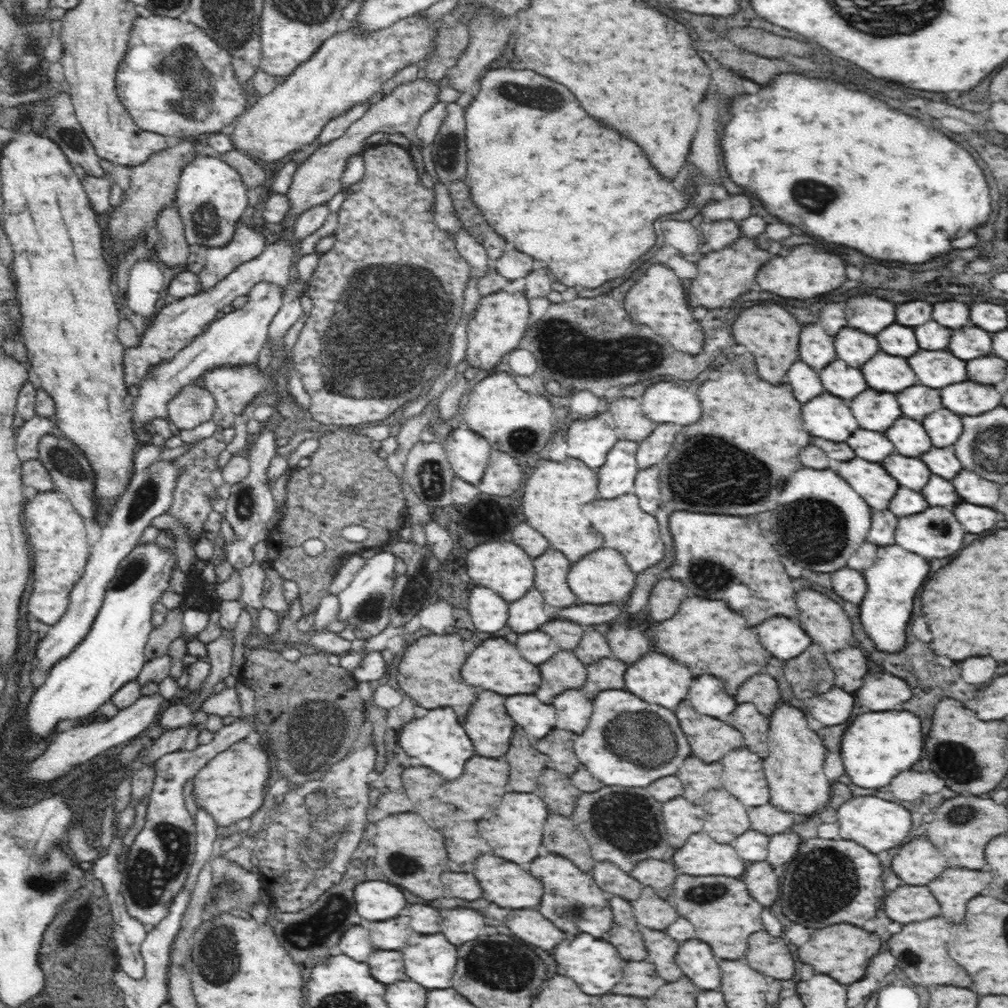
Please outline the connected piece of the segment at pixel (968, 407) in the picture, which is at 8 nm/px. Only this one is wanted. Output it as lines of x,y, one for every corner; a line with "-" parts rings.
962,382
940,390
942,402
948,410
962,416
978,416
1000,406
1000,392
994,386
982,386
976,382

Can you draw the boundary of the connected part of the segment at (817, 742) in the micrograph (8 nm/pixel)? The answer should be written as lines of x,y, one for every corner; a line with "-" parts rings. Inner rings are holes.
780,700
769,715
770,726
766,742
768,753
763,768
769,786
769,803
781,812
812,816
825,808
832,794
832,783
824,774
826,748
818,733
808,728
806,712

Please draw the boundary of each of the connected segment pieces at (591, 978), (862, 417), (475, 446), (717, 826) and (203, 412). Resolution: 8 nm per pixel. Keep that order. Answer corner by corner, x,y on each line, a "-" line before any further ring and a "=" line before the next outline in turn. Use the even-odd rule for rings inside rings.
581,933
574,939
564,940
556,950
554,950
556,962
564,968
564,974
578,982
582,992
590,996
602,996
608,994
622,980
626,961
619,956
618,949
613,944
604,940
596,939
590,934
=
870,388
848,402
860,428
885,433
903,416
897,395
882,394
=
456,428
442,444
455,477
468,485
480,485
489,466
490,443
469,428
=
724,788
710,790
700,806
710,816
704,830
720,844
730,844
751,829
747,808
=
191,385
168,406
169,422
176,430
192,430
213,418
215,398
204,387

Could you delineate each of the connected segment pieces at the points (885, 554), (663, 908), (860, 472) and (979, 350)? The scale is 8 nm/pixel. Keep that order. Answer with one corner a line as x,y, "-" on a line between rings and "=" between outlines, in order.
898,544
888,546
886,550
877,547
876,560
872,566
861,571
867,584
866,596
859,605
859,621
866,636
874,646
886,654
902,652
906,647
906,638
912,632
908,628
914,598
928,580
930,564
919,554
900,548
=
643,887
640,896
630,903
640,928
665,931
679,917
672,901
660,898
654,889
=
855,457
847,462
834,463
833,469
858,490
875,512
888,509
890,500
897,494
898,482
880,463
=
982,328
954,330
954,338
950,340
950,350
960,360
972,360
972,358
980,358
980,356
990,356
992,354
992,334
982,330

